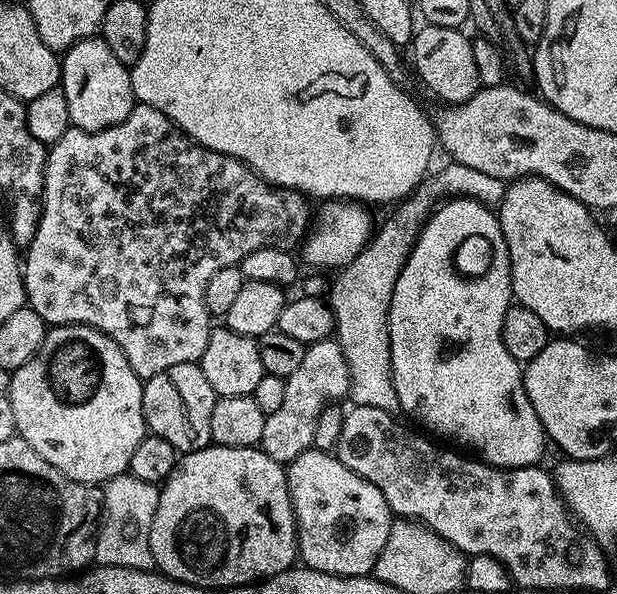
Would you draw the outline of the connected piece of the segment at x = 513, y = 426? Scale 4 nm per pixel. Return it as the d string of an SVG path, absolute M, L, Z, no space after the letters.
M452 200L437 208L432 213L432 217L420 229L420 236L416 239L412 253L408 255L408 261L405 262L398 274L398 282L394 282L394 294L388 311L392 381L400 402L399 411L413 416L421 424L421 426L419 425L421 429L429 428L429 430L424 430L431 433L433 437L445 436L446 439L453 440L457 444L453 444L457 449L467 450L473 457L483 460L485 464L493 464L496 468L528 468L539 465L541 463L540 455L544 452L544 444L546 445L544 427L538 414L534 414L534 406L530 406L530 398L524 389L521 361L513 358L510 350L506 350L506 346L502 342L501 320L513 300L510 254L506 246L506 238L500 229L499 215L487 204L469 200Z

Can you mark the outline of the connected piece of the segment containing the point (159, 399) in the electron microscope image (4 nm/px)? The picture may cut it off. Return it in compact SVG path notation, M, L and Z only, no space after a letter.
M199 363L170 366L162 374L154 374L144 385L144 423L153 436L166 438L177 453L193 452L212 444L210 414L214 414L216 391L206 382L206 374Z

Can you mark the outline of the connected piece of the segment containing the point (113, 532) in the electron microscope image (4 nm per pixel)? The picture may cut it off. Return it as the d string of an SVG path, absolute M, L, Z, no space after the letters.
M115 476L103 485L102 527L96 533L96 559L100 566L122 566L138 570L153 567L150 550L150 526L158 510L160 488L138 476Z

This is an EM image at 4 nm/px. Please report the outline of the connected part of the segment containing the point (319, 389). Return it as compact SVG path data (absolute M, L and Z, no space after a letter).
M329 338L319 340L317 344L309 344L305 347L302 366L294 370L284 381L286 386L286 399L279 410L267 413L262 426L262 438L259 448L274 462L289 465L298 454L309 451L313 447L316 423L319 415L329 402L336 402L339 396L347 397L348 367L342 354L339 343Z

